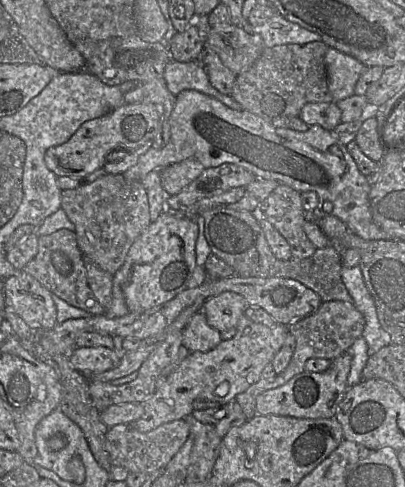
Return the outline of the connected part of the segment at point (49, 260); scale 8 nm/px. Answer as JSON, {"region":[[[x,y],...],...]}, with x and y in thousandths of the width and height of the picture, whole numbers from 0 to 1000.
{"region":[[[146,470],[121,483],[94,485],[94,517],[57,556],[81,567],[114,593],[170,626],[202,634],[225,647],[257,647],[259,632],[240,618],[222,593],[207,544],[207,526],[193,509],[185,476]]]}

